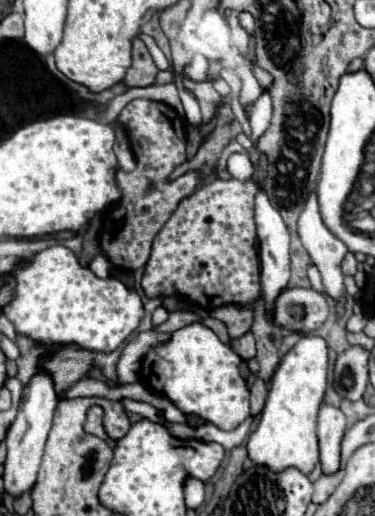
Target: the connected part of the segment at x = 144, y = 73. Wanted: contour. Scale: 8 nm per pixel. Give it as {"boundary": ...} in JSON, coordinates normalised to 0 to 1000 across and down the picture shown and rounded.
{"boundary":[[[365,72],[355,79],[355,126],[344,130],[328,161],[355,172],[355,169],[397,169],[413,161],[424,134],[413,130],[397,95],[387,91],[387,83]]]}

